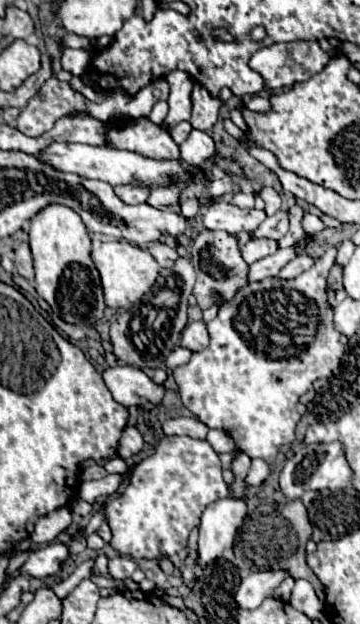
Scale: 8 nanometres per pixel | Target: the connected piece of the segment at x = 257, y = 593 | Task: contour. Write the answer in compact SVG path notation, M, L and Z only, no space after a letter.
M266 570L266 572L254 572L246 576L236 592L236 604L240 608L258 608L264 598L272 596L274 590L280 586L280 582L286 578L284 570Z

